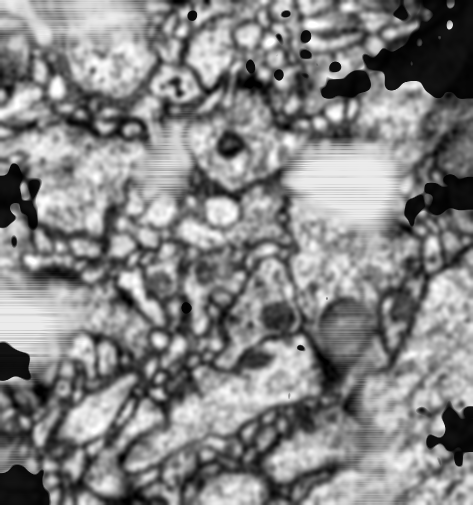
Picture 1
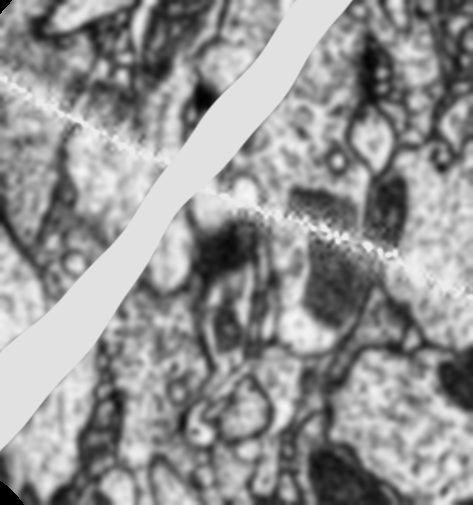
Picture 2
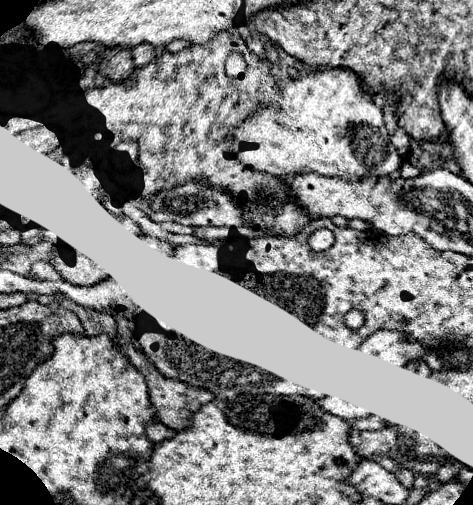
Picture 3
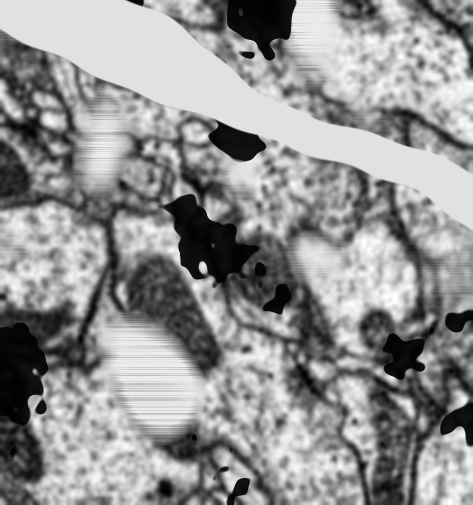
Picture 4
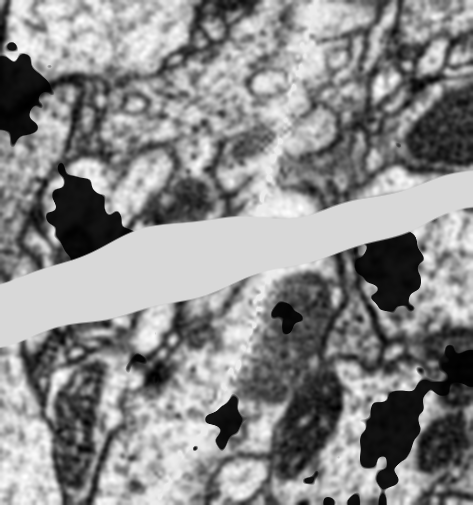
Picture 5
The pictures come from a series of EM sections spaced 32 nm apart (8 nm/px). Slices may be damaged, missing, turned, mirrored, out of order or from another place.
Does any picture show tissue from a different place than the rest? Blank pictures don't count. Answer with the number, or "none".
1

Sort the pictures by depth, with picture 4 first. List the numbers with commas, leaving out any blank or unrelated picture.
4, 5, 3, 2

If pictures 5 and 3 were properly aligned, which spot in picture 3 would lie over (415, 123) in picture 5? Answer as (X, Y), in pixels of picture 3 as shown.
(16, 323)

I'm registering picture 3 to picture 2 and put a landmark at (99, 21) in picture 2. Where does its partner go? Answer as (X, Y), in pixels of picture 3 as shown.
(443, 140)

